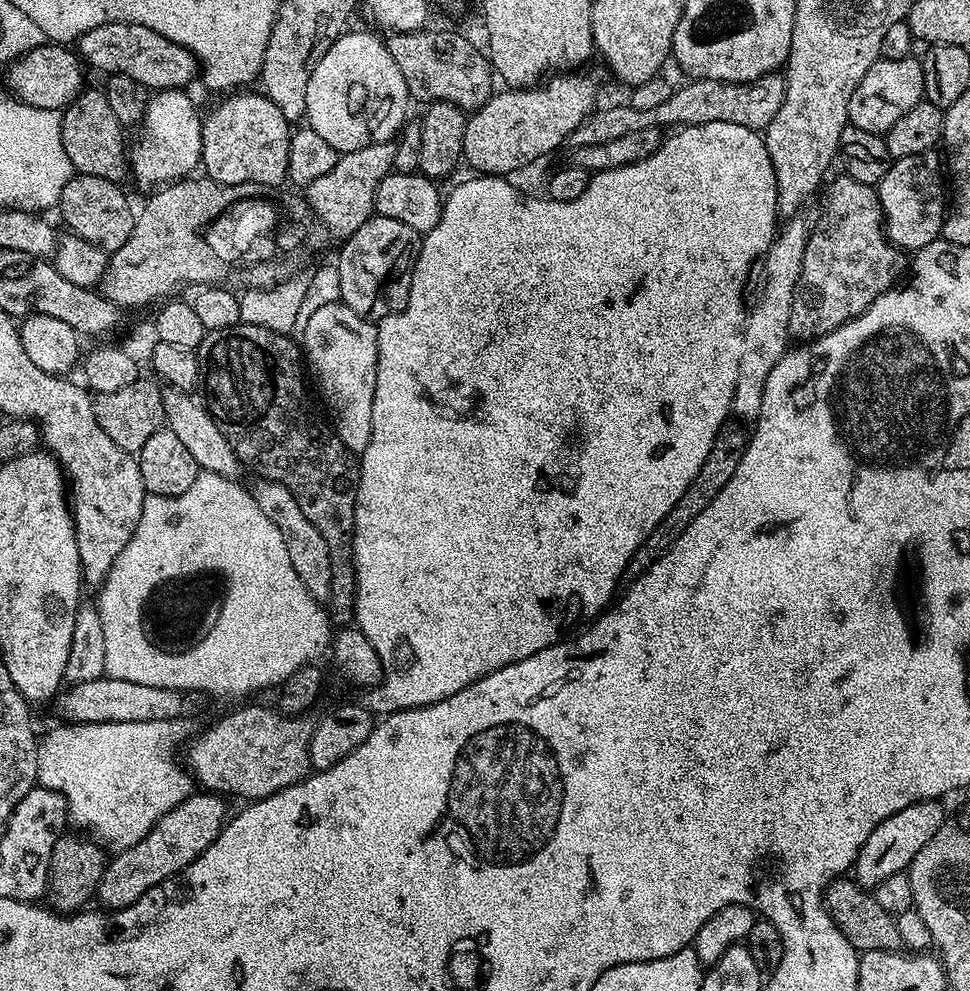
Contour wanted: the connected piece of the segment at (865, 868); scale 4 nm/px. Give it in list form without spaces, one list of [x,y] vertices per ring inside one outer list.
[[[920,800],[916,804],[906,806],[906,810],[898,810],[898,814],[890,814],[890,818],[878,825],[870,838],[866,838],[858,854],[854,865],[856,883],[872,890],[878,882],[890,878],[890,874],[907,870],[918,850],[922,850],[922,846],[926,846],[926,842],[930,842],[930,838],[934,838],[934,834],[938,834],[938,830],[945,827],[942,805],[940,800]]]

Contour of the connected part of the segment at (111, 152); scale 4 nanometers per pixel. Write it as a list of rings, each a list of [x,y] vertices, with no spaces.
[[[85,90],[68,105],[67,108],[63,109],[62,115],[60,117],[60,125],[62,126],[62,146],[66,146],[66,154],[70,157],[70,162],[72,163],[73,169],[81,176],[97,176],[98,178],[106,178],[107,180],[114,180],[117,182],[123,181],[123,176],[127,177],[130,172],[130,156],[126,151],[126,144],[124,148],[124,132],[126,132],[125,125],[121,124],[120,119],[114,114],[114,110],[110,110],[110,102],[104,97],[103,91],[96,90],[96,92],[91,92],[91,90]]]

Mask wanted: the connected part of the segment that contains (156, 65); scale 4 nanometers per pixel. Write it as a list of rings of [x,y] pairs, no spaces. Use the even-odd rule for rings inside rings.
[[[113,22],[94,26],[94,30],[80,36],[78,55],[89,69],[134,78],[134,82],[149,90],[184,90],[198,76],[198,61],[193,52],[141,24]]]

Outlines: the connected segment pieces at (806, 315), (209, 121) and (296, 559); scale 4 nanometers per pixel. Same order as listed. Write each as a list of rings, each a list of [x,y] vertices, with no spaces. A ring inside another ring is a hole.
[[[846,174],[827,185],[828,193],[824,196],[824,209],[820,217],[815,217],[812,233],[806,242],[806,254],[802,258],[802,274],[796,283],[794,306],[790,310],[789,337],[797,341],[816,340],[819,336],[838,330],[858,314],[862,314],[886,289],[897,283],[896,272],[903,273],[906,268],[906,256],[889,243],[885,235],[883,210],[880,208],[879,194],[871,184],[863,184]]]
[[[240,90],[223,97],[221,104],[212,108],[209,116],[203,117],[202,168],[207,179],[219,184],[262,184],[280,186],[288,175],[290,138],[293,129],[290,121],[259,91]]]
[[[260,478],[255,482],[257,484],[251,485],[250,491],[258,502],[258,510],[262,510],[262,514],[266,514],[274,526],[278,526],[286,542],[286,551],[290,554],[290,563],[298,578],[302,578],[302,586],[306,586],[308,593],[318,602],[327,601],[330,594],[330,550],[322,539],[322,534],[318,534],[318,530],[314,530],[314,522],[302,514],[302,506],[298,506],[290,490],[273,480]]]

